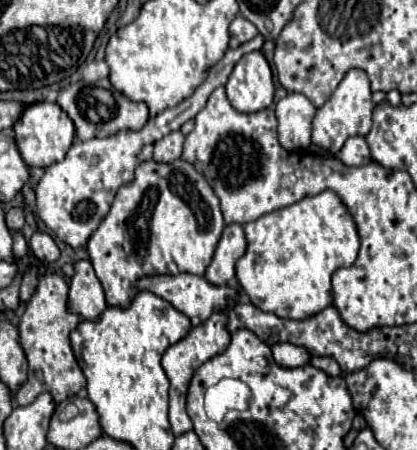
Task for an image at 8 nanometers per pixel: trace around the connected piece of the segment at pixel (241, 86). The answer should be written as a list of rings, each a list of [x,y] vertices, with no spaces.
[[[262,52],[246,54],[232,70],[226,84],[228,100],[238,112],[260,112],[274,102],[272,70]]]

